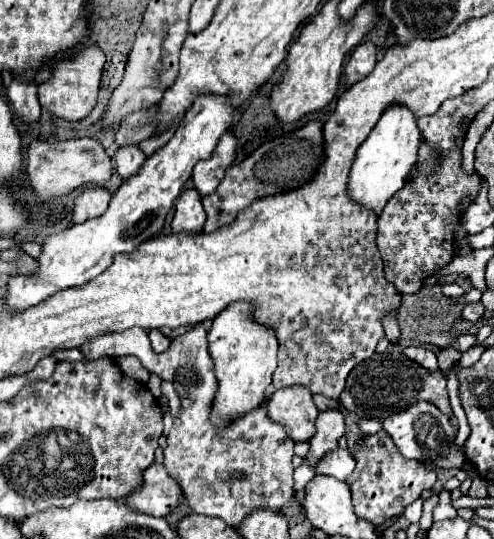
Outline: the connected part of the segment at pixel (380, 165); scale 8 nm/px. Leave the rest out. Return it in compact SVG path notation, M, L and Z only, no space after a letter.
M389 105L383 115L379 117L377 125L365 139L365 143L357 149L357 159L351 167L351 177L349 177L349 195L357 201L363 203L367 209L373 209L379 213L385 203L405 185L409 171L417 163L417 151L421 147L421 131L417 127L417 117L409 107L403 105Z

